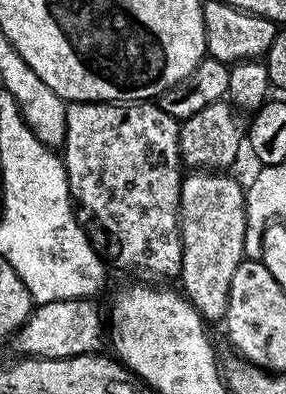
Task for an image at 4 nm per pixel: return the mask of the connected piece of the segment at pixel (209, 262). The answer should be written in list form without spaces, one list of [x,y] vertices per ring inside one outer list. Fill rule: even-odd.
[[[189,171],[181,179],[181,277],[185,297],[206,322],[220,322],[227,311],[231,278],[245,255],[245,189],[225,171]]]

